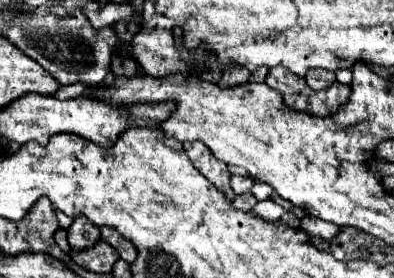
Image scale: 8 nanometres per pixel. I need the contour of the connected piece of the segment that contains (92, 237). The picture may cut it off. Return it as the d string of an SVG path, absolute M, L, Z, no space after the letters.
M84 215L76 217L72 227L68 229L68 243L72 249L88 249L100 241L100 229L92 225Z

